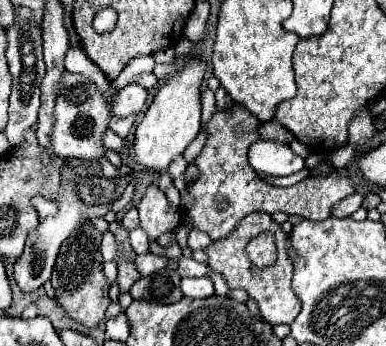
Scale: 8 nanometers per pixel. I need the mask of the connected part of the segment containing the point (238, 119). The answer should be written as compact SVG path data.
M234 105L232 111L216 111L206 127L210 129L206 145L196 157L200 177L180 191L178 209L182 217L190 221L194 229L208 233L212 241L228 237L246 215L256 211L268 215L276 211L286 211L286 215L298 215L308 221L322 221L330 217L330 209L334 203L356 193L352 177L340 171L332 171L330 175L322 177L308 177L284 189L260 179L246 157L250 143L258 139L258 125L258 119L242 105Z

